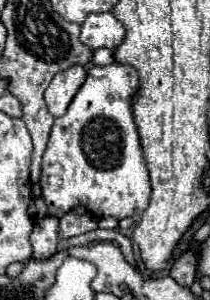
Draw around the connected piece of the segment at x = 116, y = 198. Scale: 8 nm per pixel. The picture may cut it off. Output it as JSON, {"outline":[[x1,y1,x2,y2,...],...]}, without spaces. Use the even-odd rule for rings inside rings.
{"outline":[[110,64,110,66,90,66,88,76,70,102,64,116,54,120,48,148,42,158,42,198,48,204,52,216,64,216,74,206,88,208,96,218,140,218,150,202,150,180,148,168,142,154,138,130,132,114,132,96,138,88,138,76,132,66]]}

